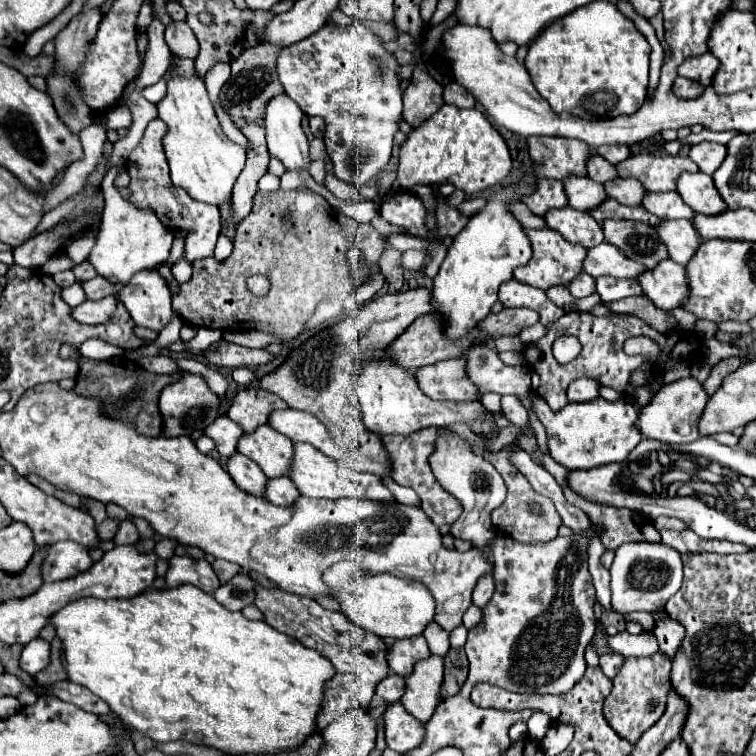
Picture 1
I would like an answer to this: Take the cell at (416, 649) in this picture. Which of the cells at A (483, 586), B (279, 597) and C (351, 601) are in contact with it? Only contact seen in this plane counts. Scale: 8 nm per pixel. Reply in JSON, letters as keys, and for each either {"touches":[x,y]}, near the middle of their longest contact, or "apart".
{"A":"apart","B":{"touches":[386,660]},"C":{"touches":[410,637]}}

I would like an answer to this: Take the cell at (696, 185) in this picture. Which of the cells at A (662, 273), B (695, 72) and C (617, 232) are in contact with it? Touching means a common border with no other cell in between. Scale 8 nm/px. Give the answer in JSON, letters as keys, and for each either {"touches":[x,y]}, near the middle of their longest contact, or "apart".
{"A":"apart","B":"apart","C":"apart"}

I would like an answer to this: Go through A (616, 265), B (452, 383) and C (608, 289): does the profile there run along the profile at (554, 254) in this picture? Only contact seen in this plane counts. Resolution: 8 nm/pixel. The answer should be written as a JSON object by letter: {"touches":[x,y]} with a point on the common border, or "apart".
{"A":{"touches":[583,260]},"B":"apart","C":"apart"}

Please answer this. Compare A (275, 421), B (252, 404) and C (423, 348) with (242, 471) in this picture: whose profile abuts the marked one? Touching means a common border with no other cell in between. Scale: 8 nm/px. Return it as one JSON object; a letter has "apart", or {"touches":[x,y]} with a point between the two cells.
{"A":"apart","B":"apart","C":"apart"}

